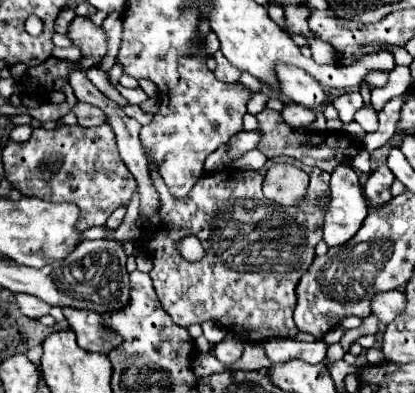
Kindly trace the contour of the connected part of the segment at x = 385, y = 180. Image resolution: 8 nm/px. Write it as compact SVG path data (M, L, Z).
M380 165L376 171L372 171L370 179L366 181L364 189L366 189L366 197L374 203L374 205L382 205L386 201L392 199L390 195L390 185L394 183L396 177L392 177L392 171L388 169L388 165Z

